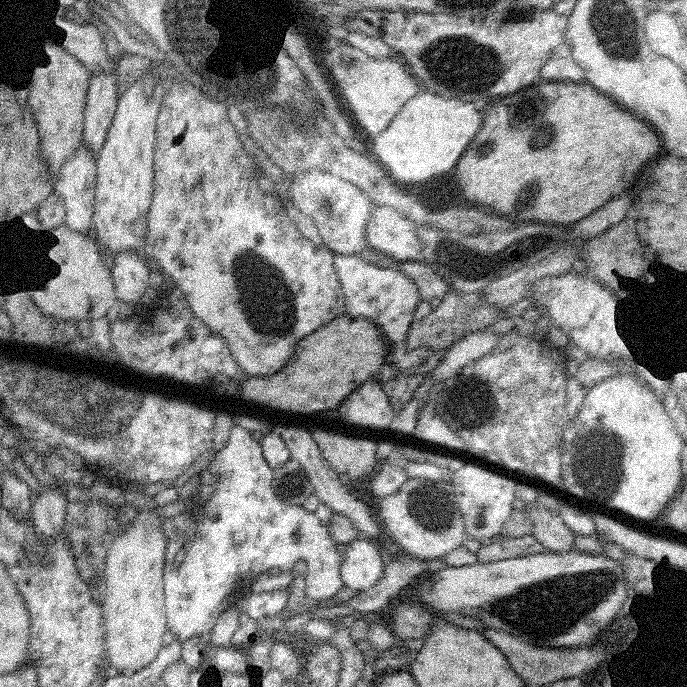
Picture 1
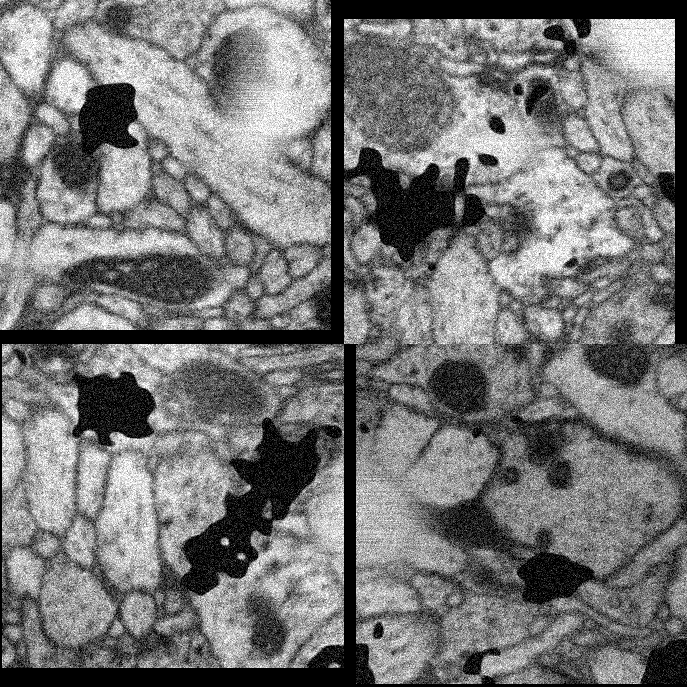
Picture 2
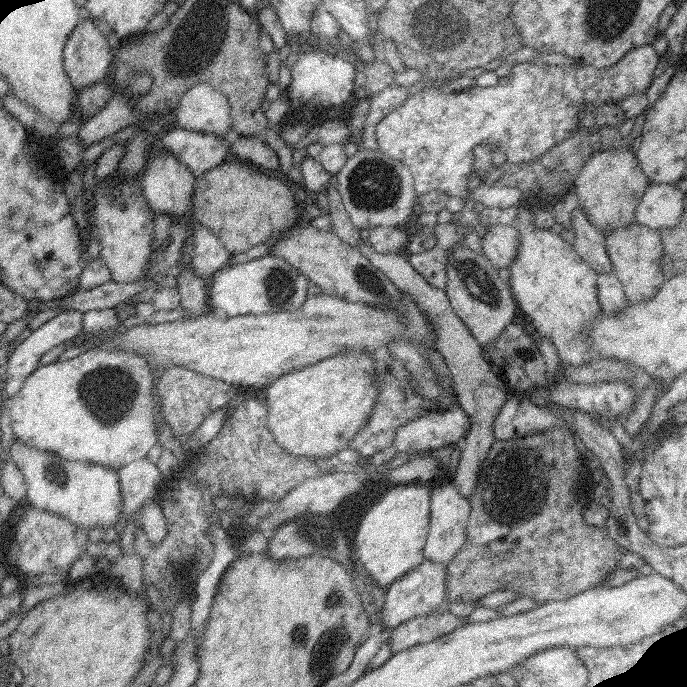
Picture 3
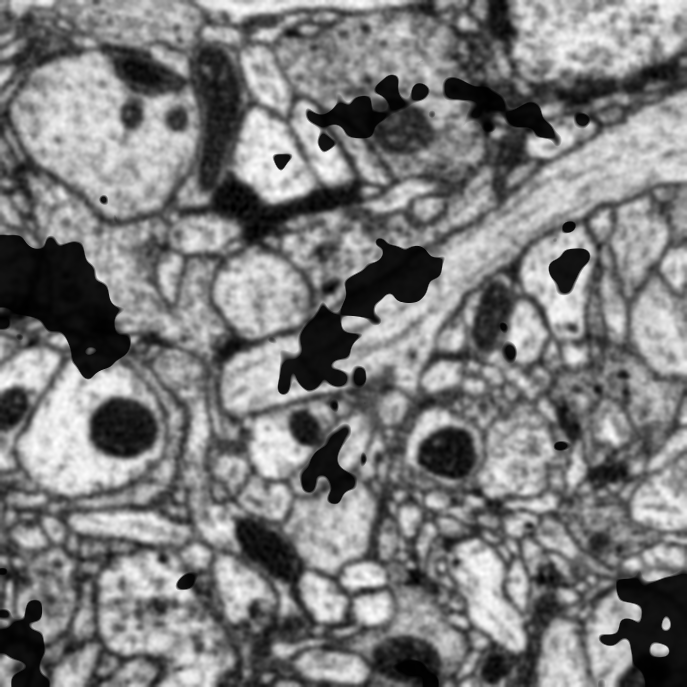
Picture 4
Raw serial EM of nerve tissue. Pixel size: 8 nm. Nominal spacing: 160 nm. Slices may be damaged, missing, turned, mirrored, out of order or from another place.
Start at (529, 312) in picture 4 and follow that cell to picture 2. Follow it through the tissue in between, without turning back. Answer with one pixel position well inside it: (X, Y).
(138, 613)

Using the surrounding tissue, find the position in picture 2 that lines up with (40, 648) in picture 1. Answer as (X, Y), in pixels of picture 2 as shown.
(362, 325)

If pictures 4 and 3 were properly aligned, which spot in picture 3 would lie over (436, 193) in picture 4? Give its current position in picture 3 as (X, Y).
(503, 408)

